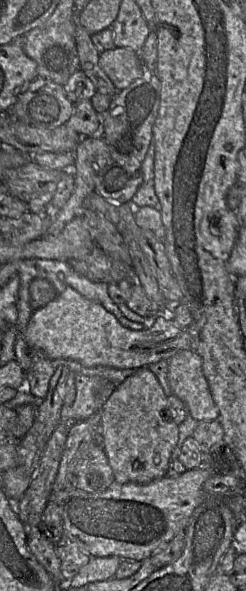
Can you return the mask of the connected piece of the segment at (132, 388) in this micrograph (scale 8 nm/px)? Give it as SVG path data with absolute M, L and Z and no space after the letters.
M139 368L137 369L131 376L126 378L120 385L118 385L114 391L111 393L105 404L102 406L100 410L100 440L101 446L107 456L107 460L109 466L111 467L114 480L117 483L138 483L138 484L147 484L156 479L159 479L166 475L171 453L177 443L178 439L178 425L173 420L172 410L169 406L167 397L165 396L163 389L158 382L156 376L147 368Z

